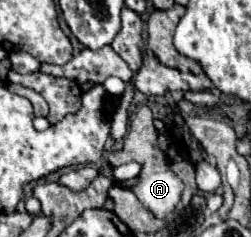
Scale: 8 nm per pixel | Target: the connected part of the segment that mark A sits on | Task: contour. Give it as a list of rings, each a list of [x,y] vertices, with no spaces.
[[[142,106],[142,108],[136,112],[136,116],[132,118],[132,124],[130,124],[130,132],[128,132],[128,136],[124,138],[122,148],[110,152],[108,162],[110,162],[110,166],[120,166],[120,164],[128,164],[128,162],[138,162],[138,164],[142,166],[138,182],[133,187],[124,188],[136,194],[136,198],[142,202],[142,206],[144,206],[146,210],[150,210],[156,218],[164,220],[168,214],[172,214],[172,210],[174,210],[176,204],[180,202],[184,184],[182,184],[182,180],[170,170],[170,160],[168,160],[168,156],[166,156],[166,154],[162,156],[162,150],[160,150],[160,146],[158,146],[158,130],[156,130],[154,124],[152,124],[152,112],[150,112],[148,106]]]

